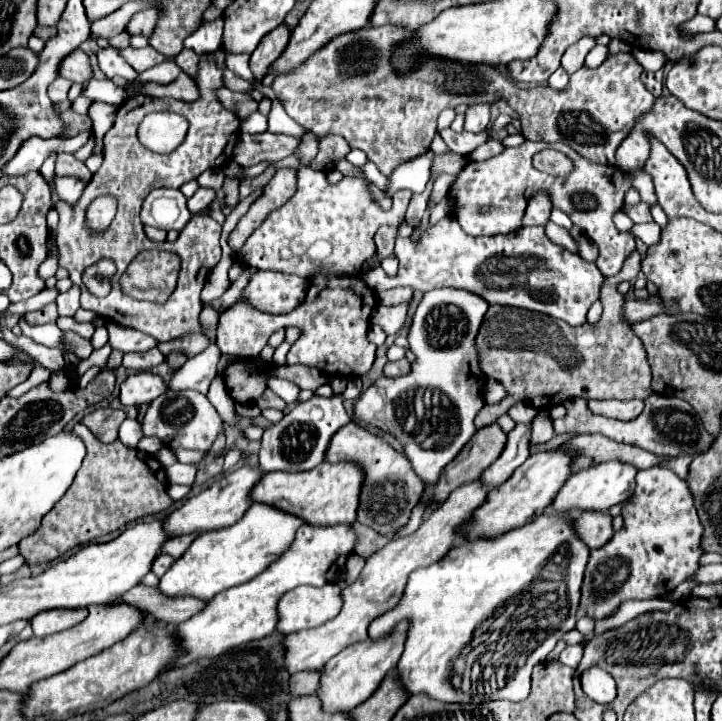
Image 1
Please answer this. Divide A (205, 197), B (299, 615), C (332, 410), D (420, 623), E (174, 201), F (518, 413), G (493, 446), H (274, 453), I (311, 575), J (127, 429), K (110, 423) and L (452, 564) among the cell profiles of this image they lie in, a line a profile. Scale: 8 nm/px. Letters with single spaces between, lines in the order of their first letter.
A
B
C H
D L
E
F
G
I
J
K

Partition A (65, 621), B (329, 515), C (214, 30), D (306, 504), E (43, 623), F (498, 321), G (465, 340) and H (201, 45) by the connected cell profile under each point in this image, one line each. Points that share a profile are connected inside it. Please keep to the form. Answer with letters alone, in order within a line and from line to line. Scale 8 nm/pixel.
A E
B D
C H
F
G

